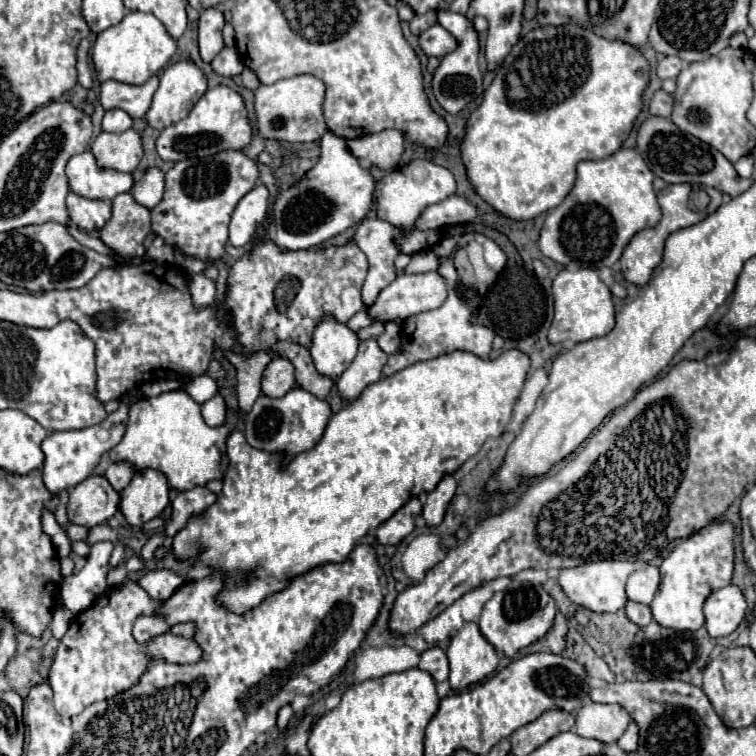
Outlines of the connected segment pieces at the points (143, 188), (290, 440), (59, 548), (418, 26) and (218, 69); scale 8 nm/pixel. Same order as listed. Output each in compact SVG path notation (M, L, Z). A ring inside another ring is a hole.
M158 168L148 170L142 180L138 180L132 188L132 196L138 204L146 206L148 210L152 210L164 194L164 172Z
M296 386L282 398L270 398L264 394L258 396L246 416L244 436L254 448L262 448L266 452L284 452L288 462L292 456L316 446L316 442L324 434L324 426L328 424L330 416L332 410L326 400L320 400L314 394L308 394L304 388Z
M44 510L42 514L42 530L48 534L48 538L52 540L52 546L58 554L58 558L66 558L70 556L70 550L72 550L72 544L70 544L70 538L66 534L66 530L56 522L54 518L54 512L52 510Z
M430 10L428 14L416 14L412 20L410 20L410 30L412 34L422 34L424 30L428 30L430 26L436 24L436 12Z
M224 48L220 54L212 60L212 68L220 76L238 76L242 72L242 62L238 58L236 48Z

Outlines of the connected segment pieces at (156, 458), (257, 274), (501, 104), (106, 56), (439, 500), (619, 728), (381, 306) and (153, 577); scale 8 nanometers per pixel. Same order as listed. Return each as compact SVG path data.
M172 390L154 398L142 398L130 406L128 428L120 444L108 454L114 462L124 460L136 470L154 468L160 470L174 490L190 490L194 486L206 486L210 480L222 480L228 470L226 440L237 429L233 410L227 411L224 425L210 428L200 412L200 404L194 402L184 390Z
M260 238L254 240L252 248L242 256L238 258L232 268L230 268L230 276L228 276L228 294L226 294L226 306L230 308L232 316L234 316L234 328L238 332L238 340L244 348L248 350L254 350L254 348L268 348L272 346L274 342L278 340L294 340L306 348L310 348L312 344L312 332L316 328L316 324L320 322L320 318L326 314L326 312L332 312L336 316L338 322L348 322L358 310L364 308L362 304L362 298L360 298L360 290L362 290L362 284L364 284L364 278L366 278L366 272L368 272L368 260L366 260L366 254L356 246L356 242L350 238L346 244L342 246L324 246L324 248L310 248L310 250L280 250L276 246L276 242L272 240L266 240L266 242L260 242Z
M564 24L564 26L542 26L542 28L530 30L524 38L520 38L512 46L510 54L504 58L504 62L500 64L498 70L500 72L496 74L494 82L484 92L482 104L468 118L466 136L462 140L462 160L464 160L464 166L466 166L466 172L468 172L468 178L470 178L472 186L476 188L476 192L490 206L494 206L500 214L504 214L508 218L514 218L514 220L530 220L530 218L536 218L542 212L548 212L548 210L556 208L568 196L568 192L574 186L574 178L576 178L574 170L576 170L576 164L580 160L602 160L602 158L608 158L630 136L632 126L634 126L634 120L638 118L638 114L642 110L644 90L648 86L648 80L650 80L650 64L642 56L642 52L636 46L630 46L628 42L606 40L606 38L600 38L592 30L582 28L578 24Z
M128 12L120 24L98 34L92 48L92 62L100 82L118 80L124 84L144 84L152 74L160 72L168 64L174 52L176 42L154 14Z
M452 474L444 476L438 482L436 490L428 492L426 504L424 504L424 512L422 512L422 516L424 516L428 526L438 526L442 522L444 512L446 512L450 500L454 498L454 492L456 492L456 480L454 480Z
M584 704L576 714L576 734L600 742L616 742L630 724L630 714L616 704Z
M424 272L424 274L398 274L396 280L386 286L378 300L368 308L370 316L380 320L380 322L390 322L390 320L404 320L412 314L420 314L420 312L426 312L426 310L434 310L434 308L440 308L446 300L448 292L446 292L446 286L444 286L444 278L440 278L438 272Z
M166 568L148 570L136 582L156 600L168 600L184 584L184 580L178 574Z

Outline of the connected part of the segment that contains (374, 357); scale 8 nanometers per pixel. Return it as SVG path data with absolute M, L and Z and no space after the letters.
M364 340L358 346L354 362L338 378L338 392L344 400L354 400L362 394L368 384L374 384L382 376L382 366L388 360L388 354L380 350L376 340Z

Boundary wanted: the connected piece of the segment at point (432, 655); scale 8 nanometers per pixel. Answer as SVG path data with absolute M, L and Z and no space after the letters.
M432 646L426 652L422 652L418 668L430 672L436 682L448 680L448 658L440 646Z

